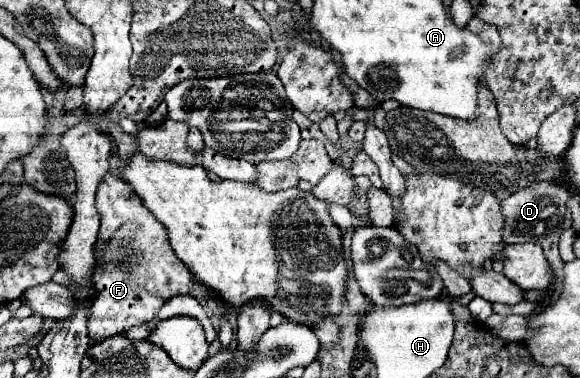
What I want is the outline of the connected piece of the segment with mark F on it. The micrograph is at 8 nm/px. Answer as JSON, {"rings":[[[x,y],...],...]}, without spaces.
{"rings":[[[112,173],[104,177],[96,193],[96,207],[102,225],[94,245],[96,271],[92,283],[96,295],[88,317],[88,337],[92,345],[134,325],[152,321],[168,299],[188,295],[196,281],[192,271],[178,261],[172,251],[166,227],[120,177]]]}

